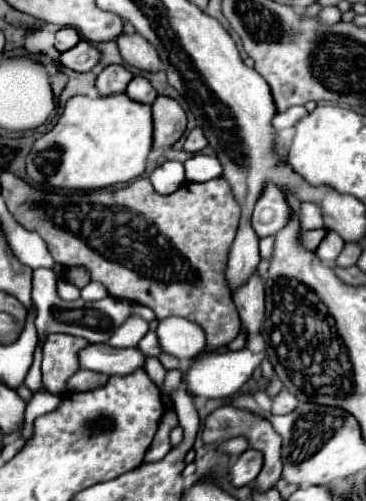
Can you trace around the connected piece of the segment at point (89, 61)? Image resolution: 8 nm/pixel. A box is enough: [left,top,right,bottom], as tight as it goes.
[60,40,100,72]

